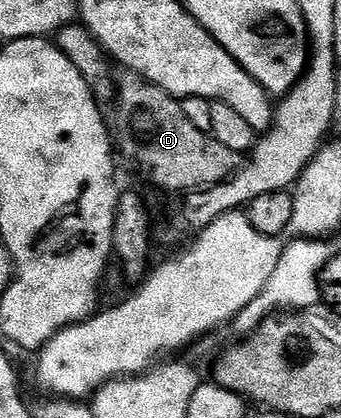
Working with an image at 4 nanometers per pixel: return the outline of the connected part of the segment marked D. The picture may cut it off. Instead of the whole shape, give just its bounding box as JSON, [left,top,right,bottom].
[110,74,242,194]

